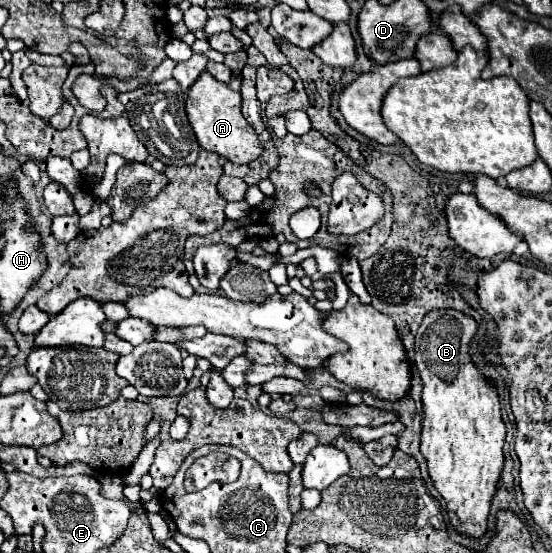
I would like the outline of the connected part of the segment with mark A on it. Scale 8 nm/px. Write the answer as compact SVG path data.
M201 73L195 85L187 91L187 117L195 131L199 145L207 151L213 151L231 163L251 163L253 159L261 157L263 145L255 135L253 127L241 115L241 95L231 91L227 83L213 79L209 73Z

